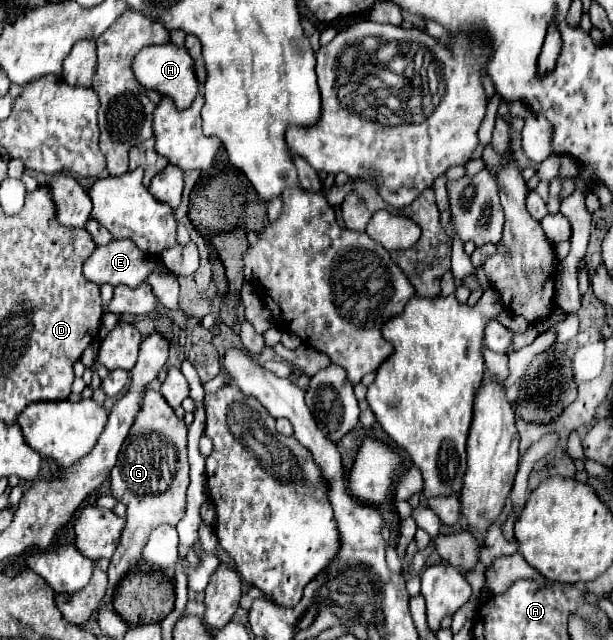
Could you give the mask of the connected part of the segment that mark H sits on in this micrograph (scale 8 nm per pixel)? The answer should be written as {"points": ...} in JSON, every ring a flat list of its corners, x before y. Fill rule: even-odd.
{"points":[[173,42,151,44,141,48,141,52,137,52,137,56,133,58,133,74,137,76,137,82,143,84,143,88,157,90,163,96,173,98,177,108,187,108,199,94,199,82,193,72,193,60,185,46,175,46]]}

